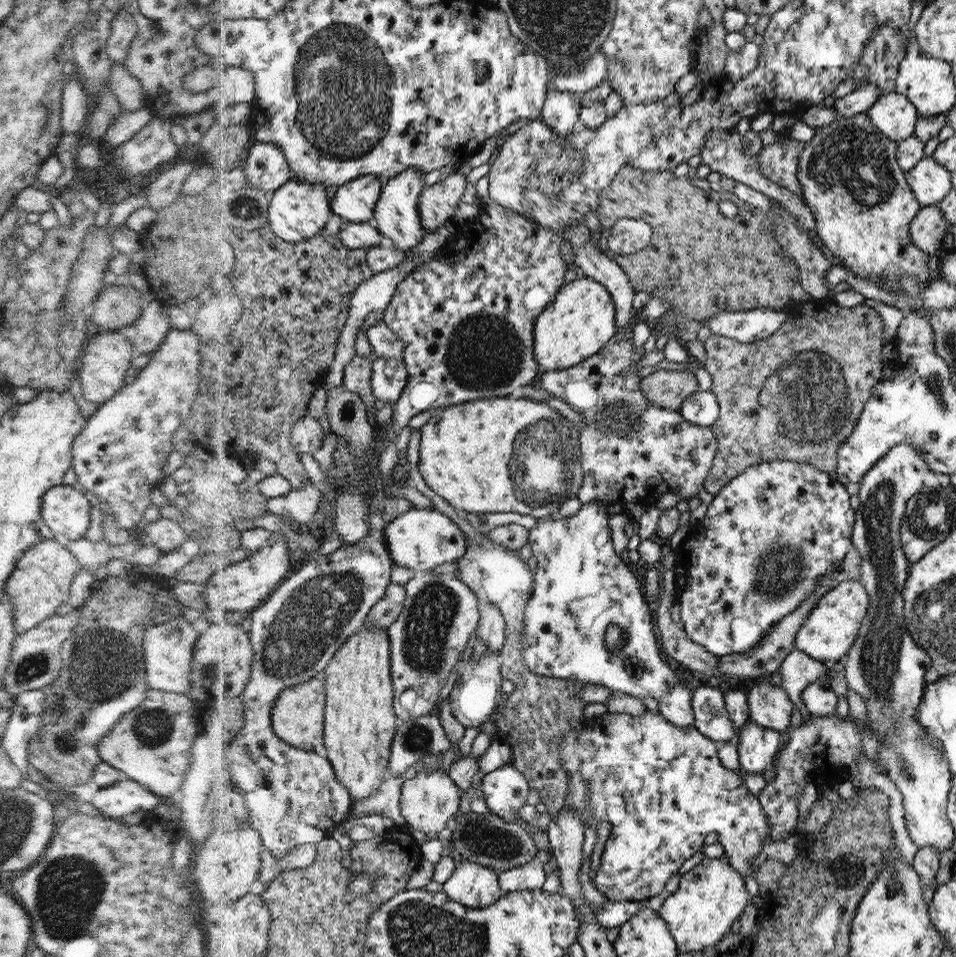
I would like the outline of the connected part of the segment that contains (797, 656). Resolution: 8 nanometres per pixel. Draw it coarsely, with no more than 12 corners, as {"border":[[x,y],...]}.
{"border":[[794,648],[778,670],[781,688],[803,720],[802,690],[826,674],[827,662]]}

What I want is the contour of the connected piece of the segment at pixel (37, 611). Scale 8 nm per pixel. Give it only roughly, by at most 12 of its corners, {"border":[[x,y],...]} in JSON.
{"border":[[56,538],[20,557],[5,586],[17,635],[56,615],[79,569]]}

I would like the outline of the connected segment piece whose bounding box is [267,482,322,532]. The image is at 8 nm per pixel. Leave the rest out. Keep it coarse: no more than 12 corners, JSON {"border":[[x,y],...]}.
{"border":[[310,482],[268,498],[272,513],[292,517],[304,530],[321,522],[322,490]]}

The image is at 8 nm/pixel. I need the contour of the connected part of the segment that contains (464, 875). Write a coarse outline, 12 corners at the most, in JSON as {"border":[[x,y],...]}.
{"border":[[463,857],[444,885],[452,900],[484,908],[504,895],[499,875]]}

